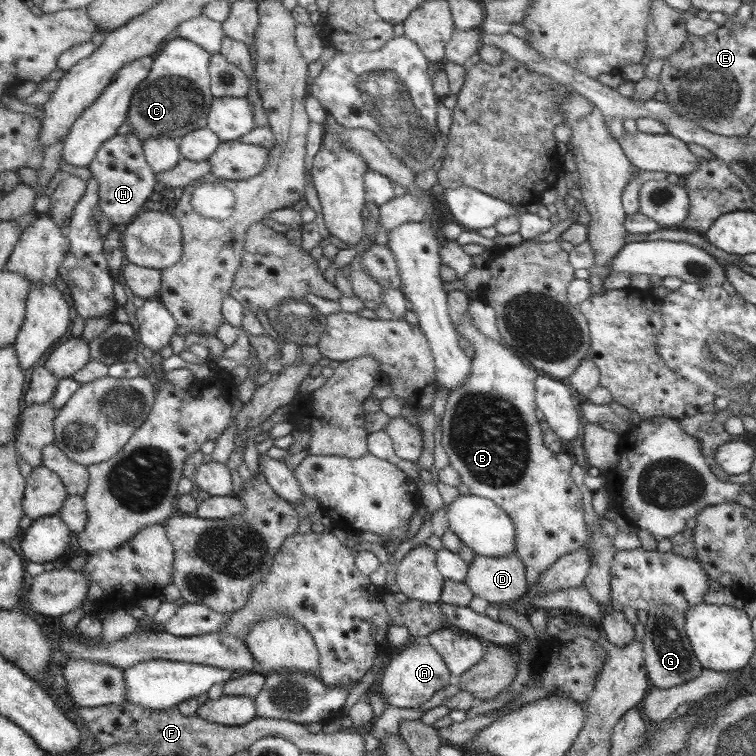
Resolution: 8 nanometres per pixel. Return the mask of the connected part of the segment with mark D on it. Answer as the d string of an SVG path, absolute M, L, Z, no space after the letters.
M517 554L500 558L476 555L463 583L492 605L508 605L528 594L526 572Z

